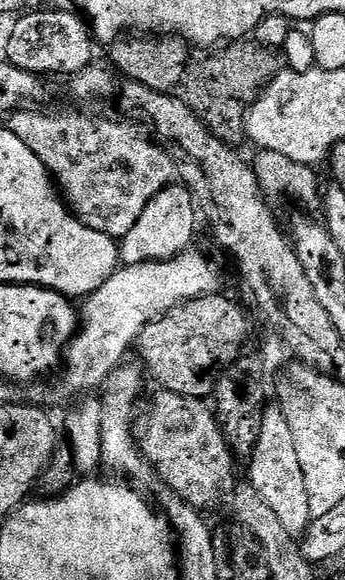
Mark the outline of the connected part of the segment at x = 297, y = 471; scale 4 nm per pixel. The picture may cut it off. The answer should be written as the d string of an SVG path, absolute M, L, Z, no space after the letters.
M283 416L265 418L259 442L256 443L249 463L251 463L249 482L259 490L264 501L278 515L279 522L294 536L305 533L313 519L310 514L310 495L307 494L303 466L300 465L294 434L287 419Z

